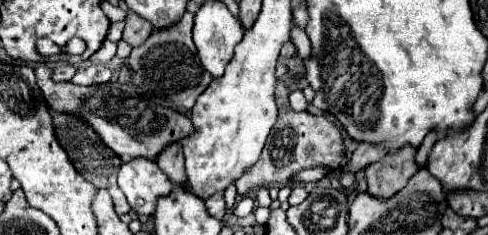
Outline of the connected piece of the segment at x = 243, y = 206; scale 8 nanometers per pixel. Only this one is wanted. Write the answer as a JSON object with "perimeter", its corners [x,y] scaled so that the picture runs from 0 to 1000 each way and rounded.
{"perimeter":[[[500,834],[498,847],[484,868],[477,906],[490,923],[502,923],[506,911],[516,906],[520,894],[520,855],[516,843]]]}

